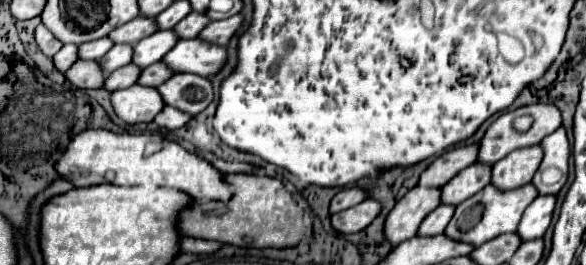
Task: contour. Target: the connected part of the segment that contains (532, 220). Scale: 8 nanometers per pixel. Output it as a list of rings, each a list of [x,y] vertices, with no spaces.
[[[539,195],[529,209],[525,211],[517,233],[521,235],[523,241],[531,241],[531,239],[539,239],[545,235],[545,231],[551,225],[553,219],[553,211],[555,211],[555,203],[557,203],[557,195]]]

